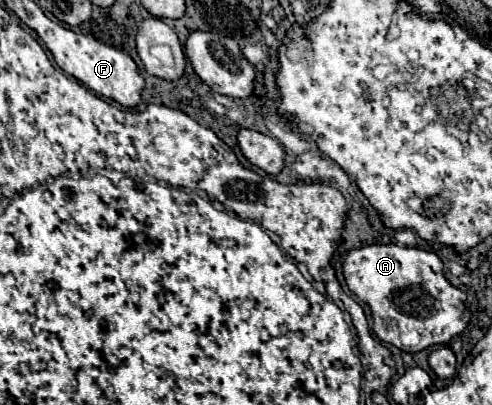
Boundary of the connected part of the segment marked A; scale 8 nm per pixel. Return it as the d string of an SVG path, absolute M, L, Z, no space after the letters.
M368 245L352 249L342 257L342 273L348 289L372 311L372 331L384 343L392 343L411 354L430 345L448 343L454 335L462 333L470 321L464 305L466 295L448 283L442 267L436 253L398 245Z

